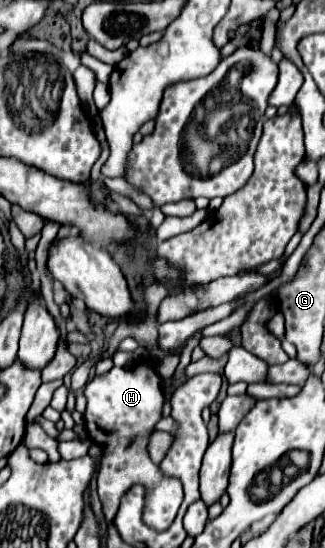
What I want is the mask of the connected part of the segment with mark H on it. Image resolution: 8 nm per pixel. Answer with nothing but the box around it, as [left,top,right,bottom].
[84,361,184,531]

